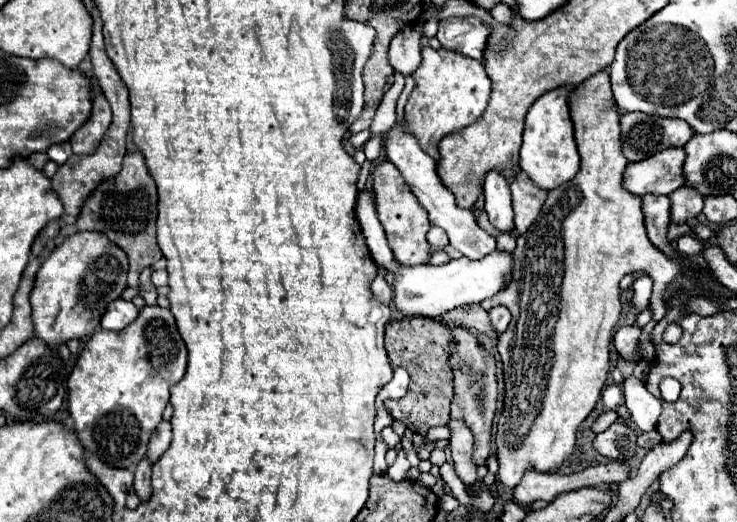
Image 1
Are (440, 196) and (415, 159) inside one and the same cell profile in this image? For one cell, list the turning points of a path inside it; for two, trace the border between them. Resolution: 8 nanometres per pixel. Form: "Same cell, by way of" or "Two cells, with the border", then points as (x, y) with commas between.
Same cell, by way of (416, 171)

